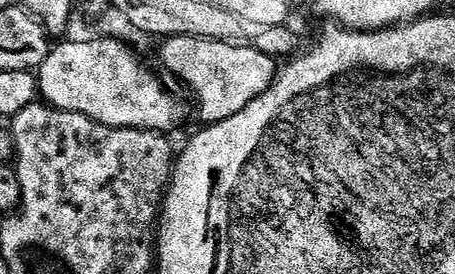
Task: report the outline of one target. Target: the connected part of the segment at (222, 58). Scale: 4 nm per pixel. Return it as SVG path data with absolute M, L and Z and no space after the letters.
M167 38L161 43L162 62L183 82L190 86L199 102L198 114L203 123L223 122L239 114L247 104L256 100L273 85L276 77L275 59L264 52L256 52L245 44L233 46L211 38Z

